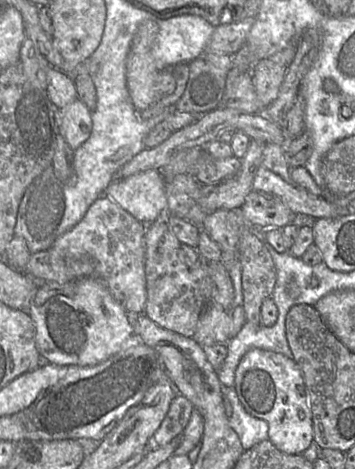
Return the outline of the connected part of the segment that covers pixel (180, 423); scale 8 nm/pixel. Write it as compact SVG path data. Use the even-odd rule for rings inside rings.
M177 393L158 430L152 437L152 445L162 447L183 433L187 427L194 406L183 395Z

